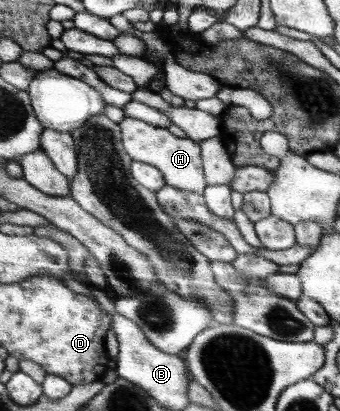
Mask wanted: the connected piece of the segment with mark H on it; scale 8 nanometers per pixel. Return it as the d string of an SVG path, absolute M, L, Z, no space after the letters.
M124 118L120 121L120 126L125 151L133 160L157 167L165 176L165 182L178 191L204 194L207 186L202 169L201 149L193 139L177 137L168 128L158 127L141 119Z

